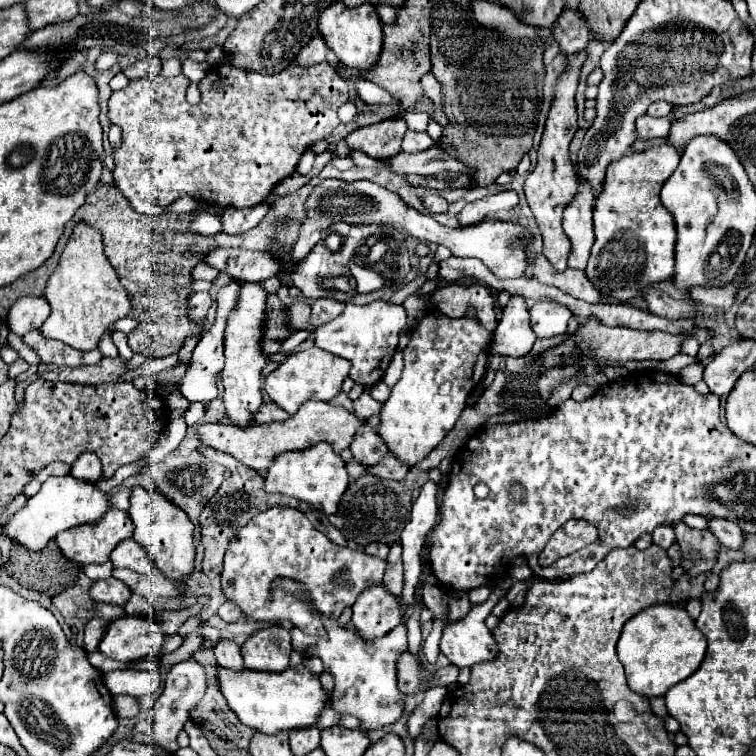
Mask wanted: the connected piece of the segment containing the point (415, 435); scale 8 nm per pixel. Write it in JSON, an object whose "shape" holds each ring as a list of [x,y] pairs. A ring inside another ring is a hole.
{"shape":[[[469,307],[461,319],[451,319],[439,309],[431,309],[411,333],[407,347],[403,349],[403,375],[393,385],[389,399],[381,409],[379,435],[403,463],[417,465],[431,449],[435,449],[443,437],[453,429],[467,397],[481,383],[491,353],[491,333],[475,317],[475,309]]]}

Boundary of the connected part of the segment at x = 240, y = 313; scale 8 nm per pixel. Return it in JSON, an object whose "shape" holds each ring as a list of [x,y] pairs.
{"shape":[[[241,283],[239,303],[229,315],[225,329],[225,369],[223,369],[223,403],[227,419],[237,427],[253,425],[253,415],[261,407],[261,369],[265,365],[261,351],[261,327],[265,321],[265,289],[259,283]]]}

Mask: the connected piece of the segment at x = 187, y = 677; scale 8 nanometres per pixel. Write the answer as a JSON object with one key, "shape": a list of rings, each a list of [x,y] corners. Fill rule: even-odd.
{"shape":[[[183,661],[171,667],[171,671],[167,673],[165,679],[165,687],[161,697],[157,699],[153,711],[151,711],[151,723],[153,723],[153,741],[155,745],[159,745],[161,749],[175,753],[177,747],[177,733],[183,729],[185,721],[189,719],[191,709],[201,701],[201,697],[205,695],[205,669],[195,663],[195,661]]]}

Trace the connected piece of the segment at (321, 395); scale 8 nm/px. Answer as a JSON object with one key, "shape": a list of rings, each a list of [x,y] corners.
{"shape":[[[311,347],[307,351],[299,351],[289,355],[273,373],[265,379],[265,393],[283,407],[287,413],[295,413],[307,399],[309,401],[331,401],[341,393],[341,383],[349,375],[351,363],[347,359],[339,359],[319,347]]]}

